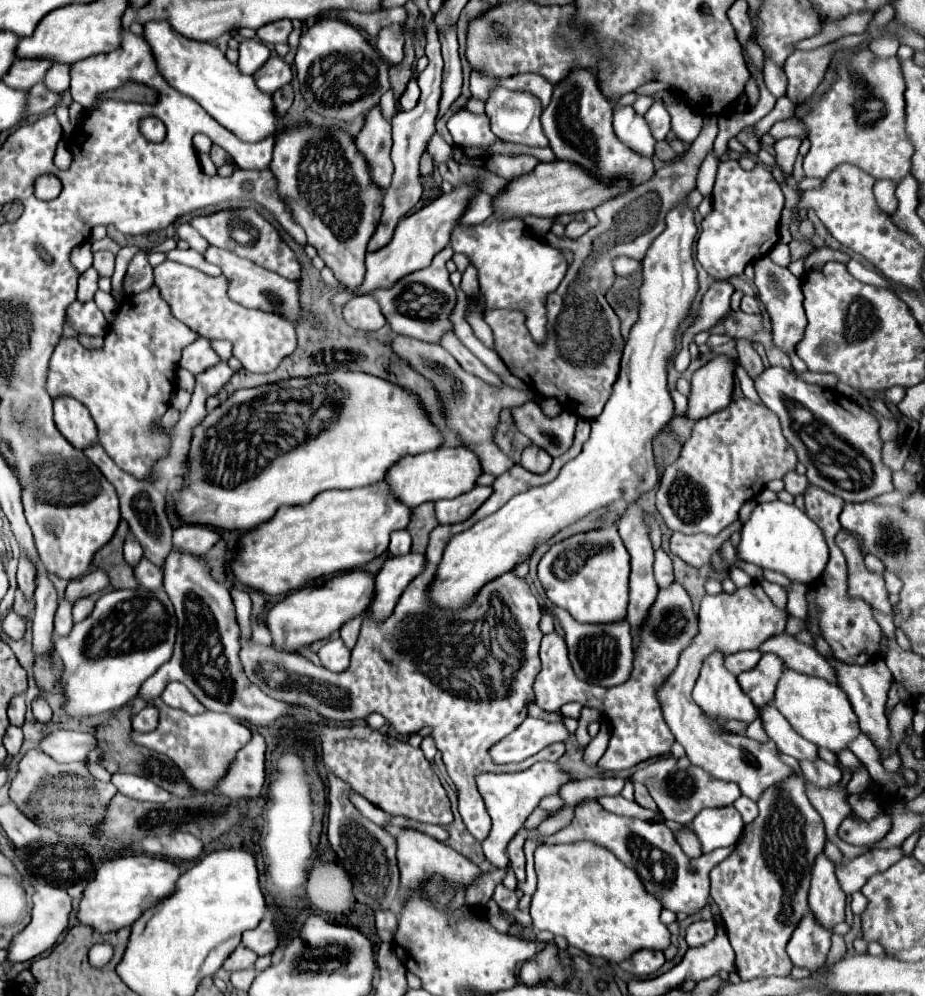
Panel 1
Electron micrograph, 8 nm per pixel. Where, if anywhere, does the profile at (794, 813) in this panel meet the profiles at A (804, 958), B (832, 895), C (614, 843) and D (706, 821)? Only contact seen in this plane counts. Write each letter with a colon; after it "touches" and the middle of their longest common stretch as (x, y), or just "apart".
A: touches (790, 938)
B: touches (810, 877)
C: touches (714, 867)
D: touches (740, 834)

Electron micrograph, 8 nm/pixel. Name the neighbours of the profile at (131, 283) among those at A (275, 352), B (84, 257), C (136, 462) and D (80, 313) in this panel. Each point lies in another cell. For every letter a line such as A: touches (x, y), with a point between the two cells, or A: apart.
A: touches (153, 275)
B: apart
C: touches (140, 292)
D: apart

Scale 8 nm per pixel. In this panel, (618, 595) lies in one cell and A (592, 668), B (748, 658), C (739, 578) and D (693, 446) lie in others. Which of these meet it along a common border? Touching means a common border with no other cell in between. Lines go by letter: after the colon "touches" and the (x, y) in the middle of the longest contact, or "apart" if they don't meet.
A: touches (585, 622)
B: apart
C: apart
D: apart

